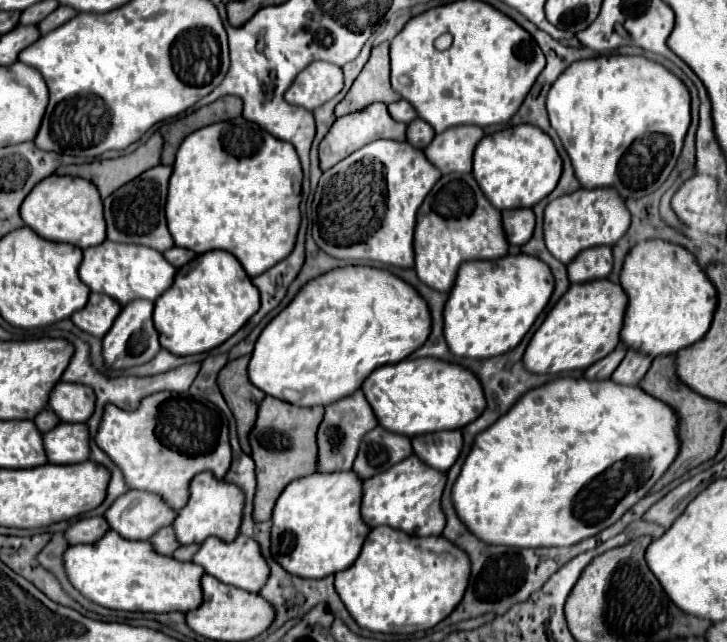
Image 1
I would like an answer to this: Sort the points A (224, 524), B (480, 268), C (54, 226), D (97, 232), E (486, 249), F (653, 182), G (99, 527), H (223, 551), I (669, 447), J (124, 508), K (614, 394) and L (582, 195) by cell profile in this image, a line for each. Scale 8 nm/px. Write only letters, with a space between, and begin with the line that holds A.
A
B
C D
E
F
G
H
I K
J
L

